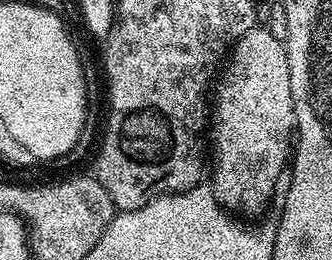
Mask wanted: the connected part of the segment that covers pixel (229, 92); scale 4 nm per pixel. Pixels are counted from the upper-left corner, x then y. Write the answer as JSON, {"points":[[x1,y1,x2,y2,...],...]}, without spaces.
{"points":[[256,25,231,48,213,91,213,190,226,211,247,217,243,215,266,209,279,178,284,178,293,151,290,133,294,129,285,43,273,37,266,26]]}

